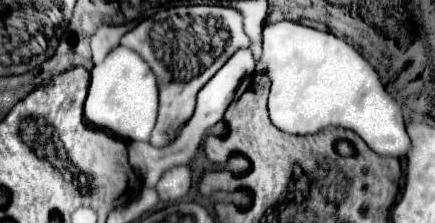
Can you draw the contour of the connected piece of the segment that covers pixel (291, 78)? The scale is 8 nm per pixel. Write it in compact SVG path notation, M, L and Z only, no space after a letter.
M289 20L267 24L263 28L263 54L257 68L271 78L267 108L271 122L279 130L315 134L329 126L341 126L357 132L381 156L401 158L411 148L401 106L385 90L375 68L353 46L331 32Z

